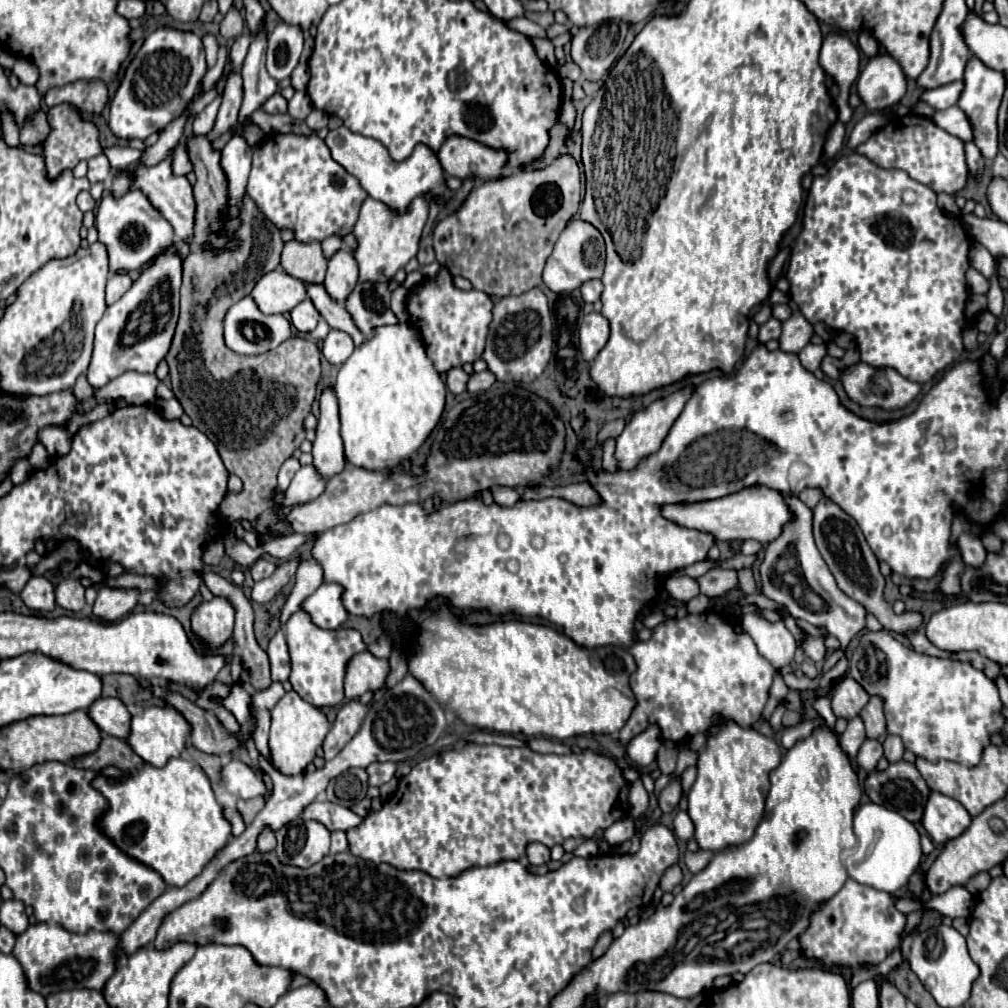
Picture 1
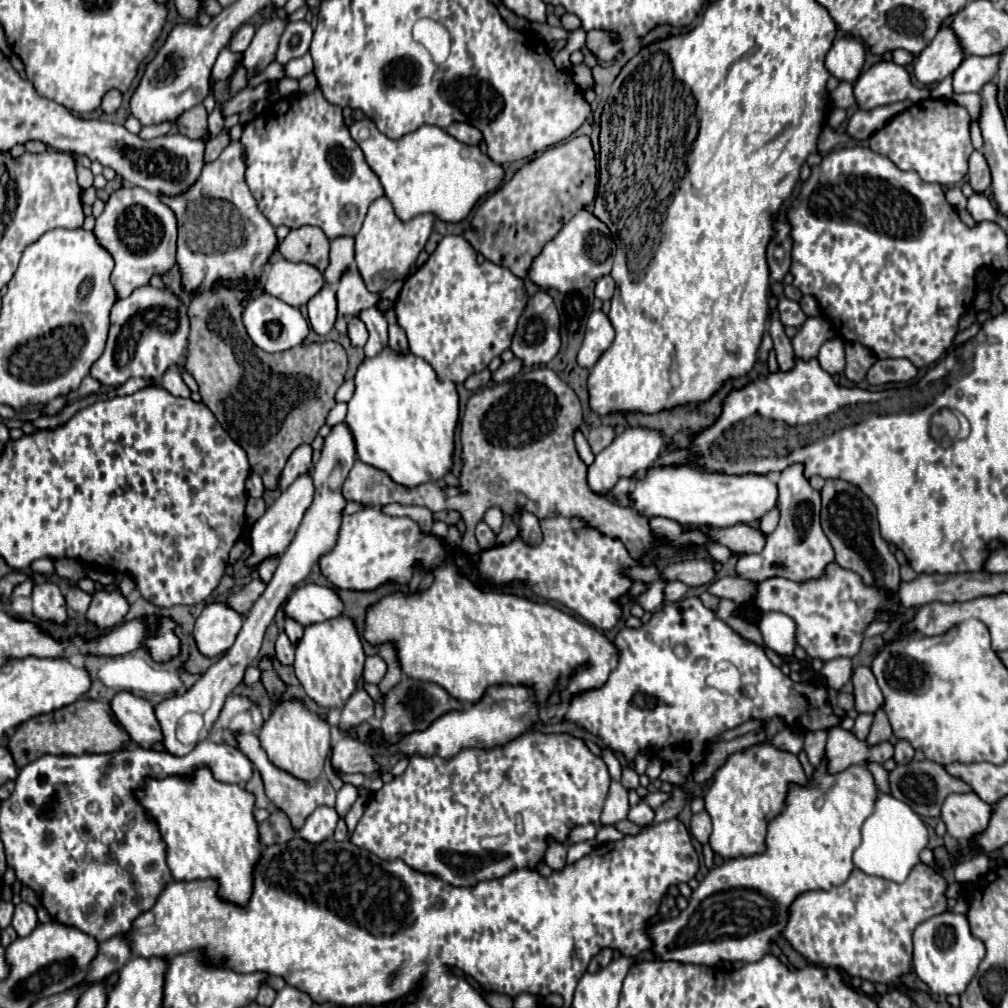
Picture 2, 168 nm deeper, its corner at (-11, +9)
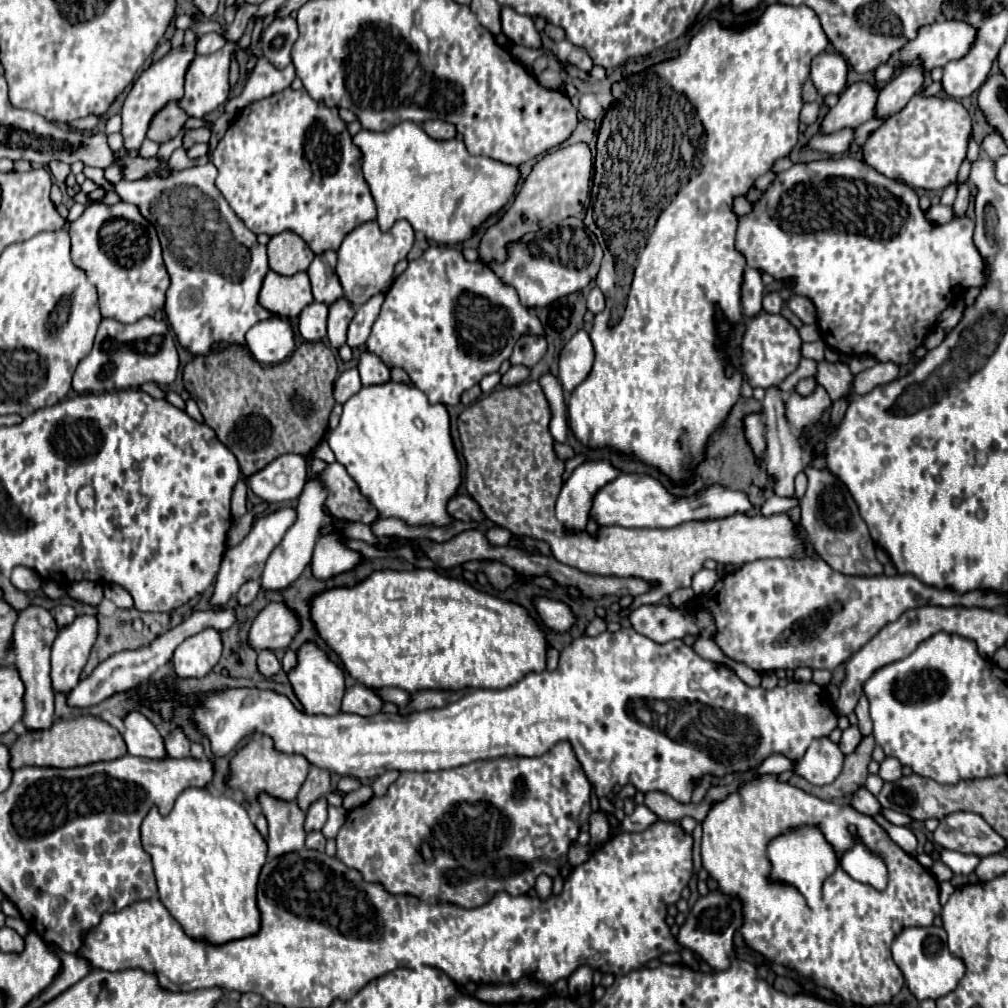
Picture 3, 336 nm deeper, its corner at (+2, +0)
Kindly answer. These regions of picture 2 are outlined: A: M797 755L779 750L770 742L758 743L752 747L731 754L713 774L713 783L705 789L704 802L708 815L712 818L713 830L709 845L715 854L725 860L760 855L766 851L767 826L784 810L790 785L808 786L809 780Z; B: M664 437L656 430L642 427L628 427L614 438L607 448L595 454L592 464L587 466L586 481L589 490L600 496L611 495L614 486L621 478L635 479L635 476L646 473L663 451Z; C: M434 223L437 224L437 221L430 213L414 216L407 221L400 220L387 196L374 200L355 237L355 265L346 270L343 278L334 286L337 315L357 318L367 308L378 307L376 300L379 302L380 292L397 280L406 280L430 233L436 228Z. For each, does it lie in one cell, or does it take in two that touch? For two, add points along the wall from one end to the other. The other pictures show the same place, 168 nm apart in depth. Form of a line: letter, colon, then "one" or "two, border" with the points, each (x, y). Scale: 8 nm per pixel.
A: one
B: one
C: two, border (355, 265), (365, 287), (377, 296)

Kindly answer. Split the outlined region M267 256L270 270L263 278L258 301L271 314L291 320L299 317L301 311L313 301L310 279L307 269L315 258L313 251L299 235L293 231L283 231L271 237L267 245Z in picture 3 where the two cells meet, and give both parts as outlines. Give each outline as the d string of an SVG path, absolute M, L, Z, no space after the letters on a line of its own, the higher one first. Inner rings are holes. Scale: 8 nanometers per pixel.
M283 231L271 237L267 245L267 256L270 270L284 276L307 272L315 258L307 242L293 231Z
M269 270L261 286L259 304L271 314L291 320L313 301L310 279L306 271L284 276Z

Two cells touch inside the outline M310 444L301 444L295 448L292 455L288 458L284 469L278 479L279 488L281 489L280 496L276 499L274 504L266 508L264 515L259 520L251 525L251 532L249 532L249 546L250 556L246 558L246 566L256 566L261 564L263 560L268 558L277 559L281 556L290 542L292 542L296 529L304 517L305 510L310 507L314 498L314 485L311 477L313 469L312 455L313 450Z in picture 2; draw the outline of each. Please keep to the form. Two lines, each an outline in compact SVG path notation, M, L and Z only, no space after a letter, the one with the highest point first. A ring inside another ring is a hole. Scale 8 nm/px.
M301 444L295 448L292 455L288 458L284 469L278 479L279 488L285 490L288 486L292 485L296 478L303 474L311 473L313 469L312 455L313 450L310 444Z
M311 473L303 474L296 478L292 485L285 488L285 490L281 490L281 492L274 504L265 509L264 515L259 520L256 520L254 525L250 526L249 546L252 552L245 560L246 566L259 565L268 558L277 559L288 549L290 542L296 535L296 529L300 525L302 517L304 517L305 510L310 507L314 498L314 485Z

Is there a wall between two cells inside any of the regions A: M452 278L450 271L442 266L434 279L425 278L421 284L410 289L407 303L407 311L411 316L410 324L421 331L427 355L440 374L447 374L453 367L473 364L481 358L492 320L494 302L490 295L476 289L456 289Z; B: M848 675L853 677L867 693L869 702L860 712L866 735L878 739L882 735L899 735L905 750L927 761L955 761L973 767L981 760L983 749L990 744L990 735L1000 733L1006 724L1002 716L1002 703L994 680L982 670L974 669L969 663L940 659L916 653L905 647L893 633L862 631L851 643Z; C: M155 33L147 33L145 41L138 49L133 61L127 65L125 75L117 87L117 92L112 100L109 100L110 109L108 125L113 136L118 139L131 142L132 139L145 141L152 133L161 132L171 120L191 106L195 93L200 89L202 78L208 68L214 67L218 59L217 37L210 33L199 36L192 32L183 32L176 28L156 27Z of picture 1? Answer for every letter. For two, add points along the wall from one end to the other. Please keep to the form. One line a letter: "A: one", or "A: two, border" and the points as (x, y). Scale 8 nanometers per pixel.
A: one
B: two, border (870, 696), (878, 694), (883, 700), (887, 732)
C: two, border (201, 37), (204, 53), (207, 68)

